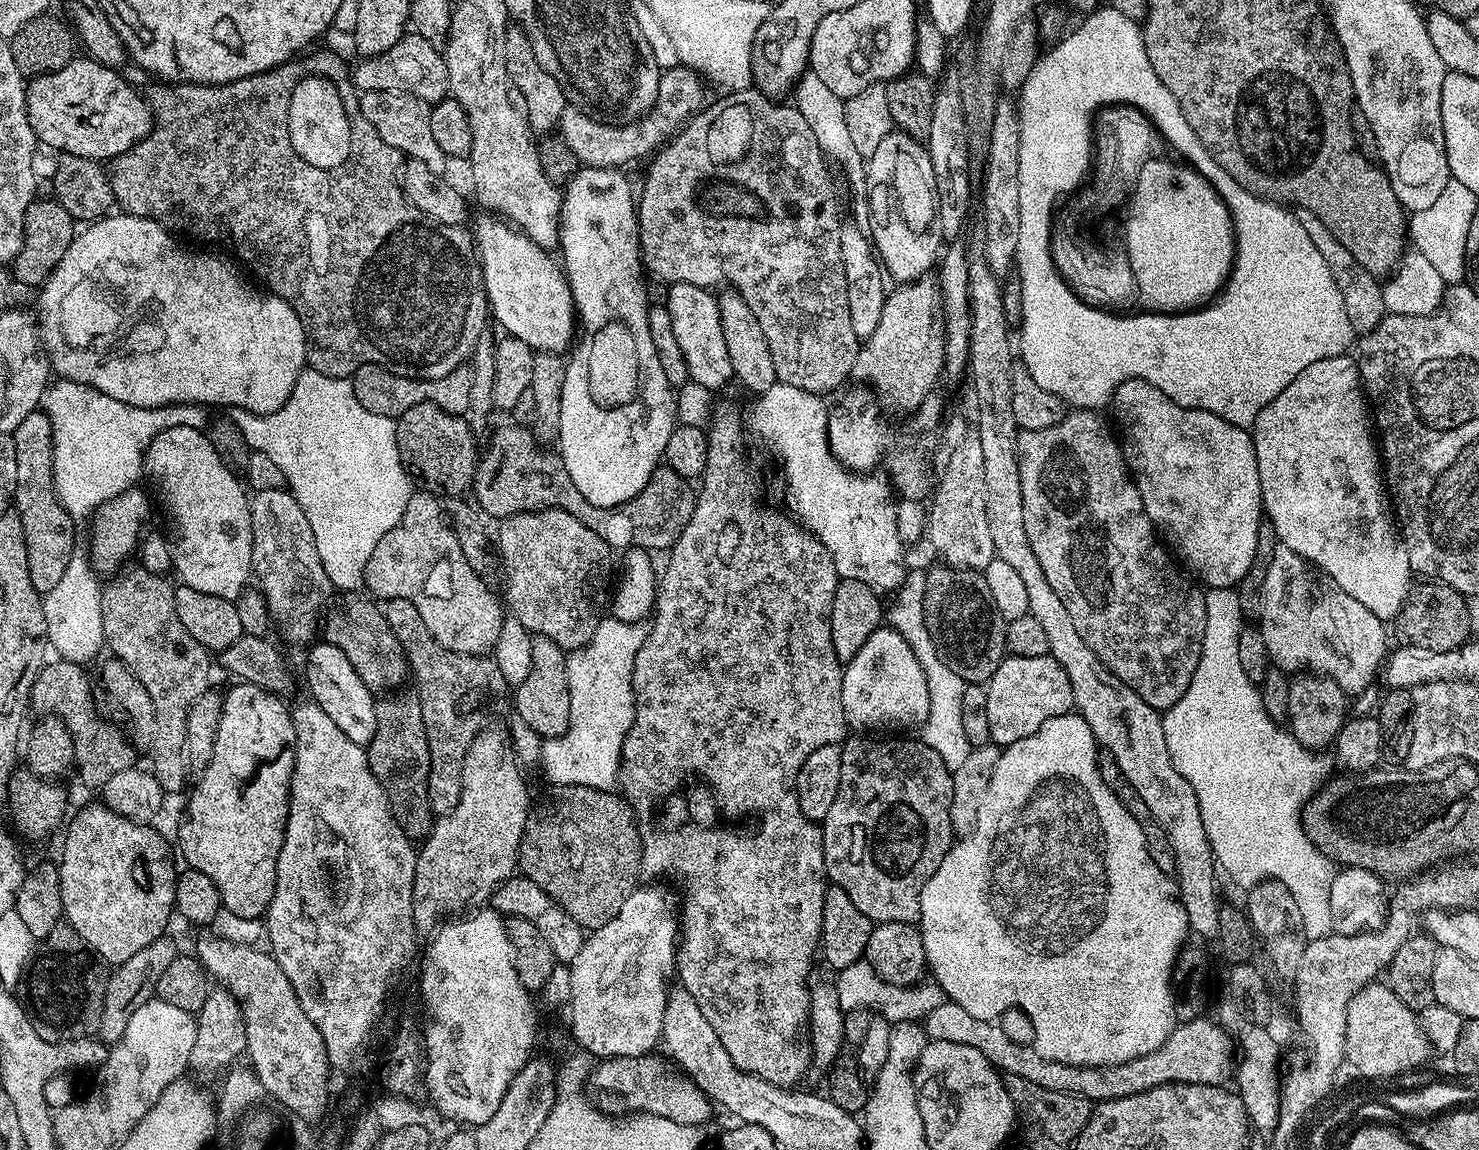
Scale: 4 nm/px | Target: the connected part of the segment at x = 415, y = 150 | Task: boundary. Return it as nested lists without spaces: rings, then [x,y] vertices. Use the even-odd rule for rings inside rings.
[[[386,90],[361,91],[360,109],[362,118],[378,130],[378,138],[390,146],[394,146],[405,157],[426,162],[430,170],[436,173],[443,173],[444,167],[450,164],[449,157],[444,155],[444,151],[438,146],[434,133],[430,130],[430,114],[432,105],[423,101],[422,98],[415,97],[413,94],[387,92]]]

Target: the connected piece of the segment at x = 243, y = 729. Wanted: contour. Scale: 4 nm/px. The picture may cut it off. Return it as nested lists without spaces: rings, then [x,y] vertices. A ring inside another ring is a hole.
[[[243,682],[233,683],[233,688],[229,692],[223,693],[224,705],[222,714],[218,722],[218,734],[214,738],[214,750],[206,770],[199,773],[196,789],[192,792],[192,797],[188,800],[188,817],[184,820],[184,825],[180,828],[180,852],[184,855],[184,864],[187,867],[198,870],[210,878],[218,886],[220,903],[223,908],[238,914],[242,918],[261,919],[267,913],[270,902],[274,898],[274,886],[276,885],[276,871],[278,870],[278,854],[282,850],[284,841],[284,831],[286,830],[286,818],[288,817],[288,795],[290,794],[290,782],[292,781],[292,771],[296,761],[296,739],[294,738],[294,722],[289,705],[284,705],[279,695],[274,692],[267,692],[253,684]]]

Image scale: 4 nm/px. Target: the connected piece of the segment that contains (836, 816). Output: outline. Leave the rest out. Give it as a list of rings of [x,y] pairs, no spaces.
[[[852,734],[843,741],[840,749],[842,772],[838,782],[838,792],[834,794],[834,802],[830,805],[830,812],[822,821],[822,835],[824,837],[824,870],[827,879],[846,894],[850,894],[850,902],[862,910],[862,914],[873,922],[902,922],[907,924],[915,921],[920,915],[920,895],[924,883],[940,871],[940,864],[946,858],[954,843],[954,829],[952,827],[952,773],[953,769],[938,758],[938,750],[925,744],[923,739],[916,740],[871,740],[868,734]]]

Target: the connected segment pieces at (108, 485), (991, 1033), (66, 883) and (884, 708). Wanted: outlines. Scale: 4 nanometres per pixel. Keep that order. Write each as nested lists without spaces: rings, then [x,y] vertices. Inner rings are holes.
[[[59,378],[48,384],[43,396],[42,410],[50,418],[52,427],[52,477],[56,497],[73,518],[91,517],[97,508],[101,508],[128,488],[139,485],[145,475],[146,450],[150,442],[158,438],[158,434],[162,434],[162,430],[170,430],[174,426],[190,426],[204,430],[210,423],[209,409],[202,404],[167,404],[165,408],[126,406],[126,402],[118,402],[118,398],[102,394],[102,390],[94,390],[85,384]]]
[[[949,1000],[930,1012],[922,1026],[925,1035],[931,1040],[955,1042],[978,1050],[978,1054],[986,1057],[1004,1076],[1026,1078],[1026,1082],[1034,1082],[1042,1086],[1042,1090],[1074,1094],[1099,1102],[1126,1098],[1130,1094],[1145,1092],[1163,1084],[1227,1085],[1234,1076],[1234,1040],[1228,1037],[1228,1032],[1222,1025],[1208,1019],[1197,1018],[1177,1023],[1166,1042],[1162,1042],[1158,1050],[1142,1054],[1142,1058],[1093,1068],[1054,1062],[1043,1056],[1031,1043],[1020,1045],[1018,1041],[1012,1040],[1010,1033],[999,1028],[999,1023],[976,1018],[974,1014],[967,1013],[962,1006]]]
[[[98,802],[86,805],[71,820],[72,817],[67,821],[66,827],[63,829],[63,832],[65,831],[64,853],[61,854],[60,860],[58,859],[62,906],[64,907],[63,919],[78,934],[78,938],[82,938],[82,942],[86,942],[88,949],[99,957],[105,965],[117,966],[126,962],[128,958],[134,958],[134,954],[138,954],[138,950],[143,950],[146,946],[150,946],[150,942],[161,939],[167,933],[164,931],[168,928],[168,919],[174,916],[174,909],[176,907],[176,877],[178,875],[178,867],[176,868],[175,862],[172,861],[172,852],[168,849],[167,842],[147,823],[127,820]]]
[[[891,626],[876,628],[862,650],[843,665],[840,697],[845,721],[856,730],[872,730],[868,728],[880,728],[883,724],[888,728],[920,726],[930,710],[926,674],[914,650]]]

